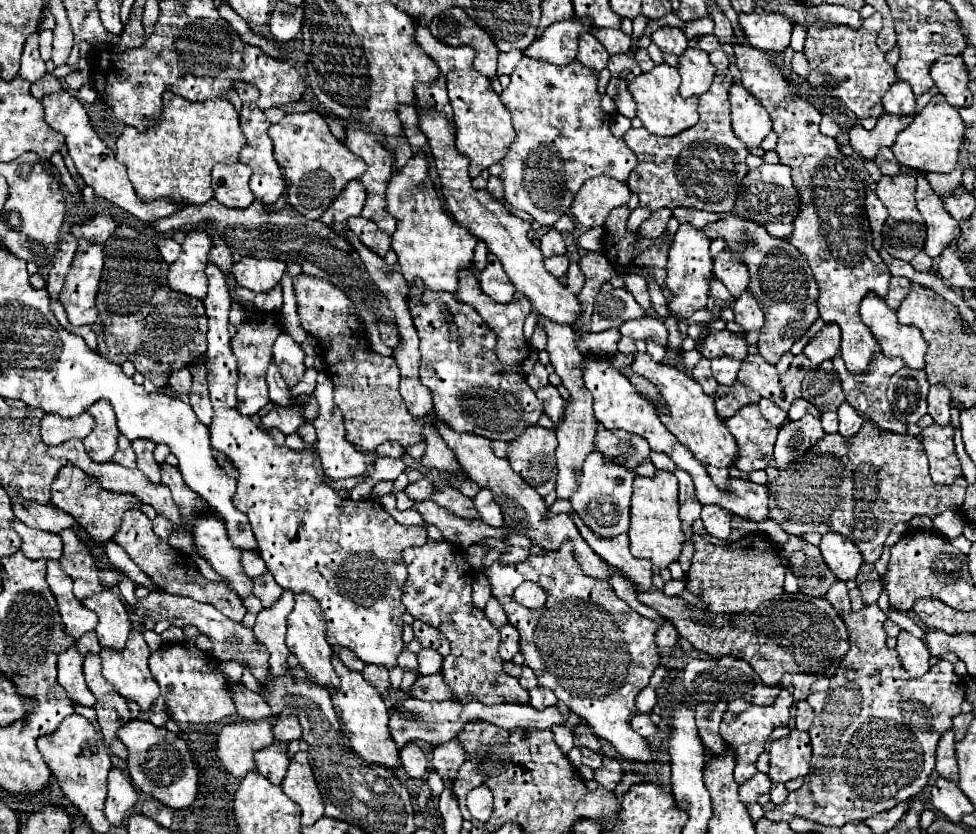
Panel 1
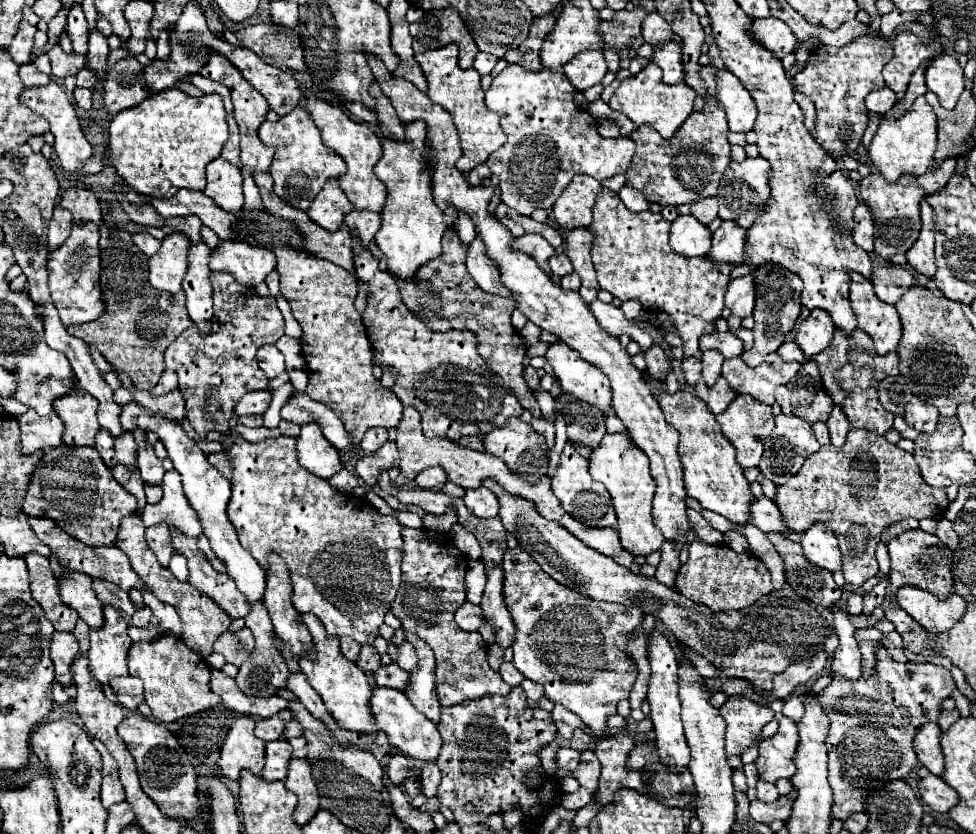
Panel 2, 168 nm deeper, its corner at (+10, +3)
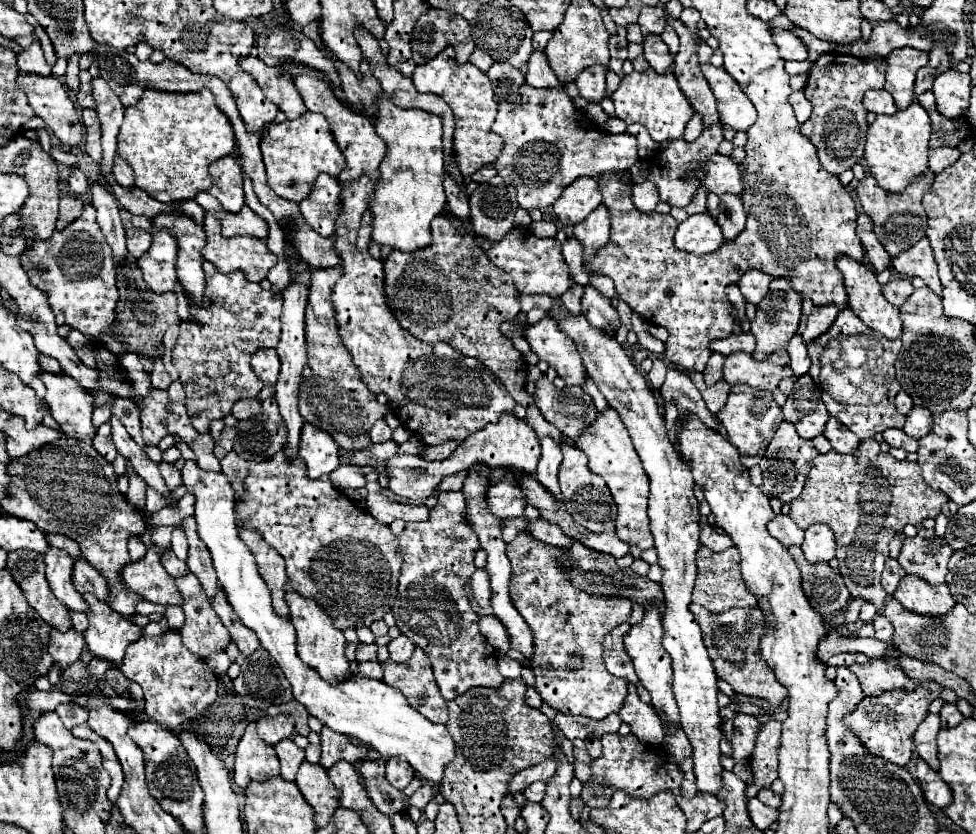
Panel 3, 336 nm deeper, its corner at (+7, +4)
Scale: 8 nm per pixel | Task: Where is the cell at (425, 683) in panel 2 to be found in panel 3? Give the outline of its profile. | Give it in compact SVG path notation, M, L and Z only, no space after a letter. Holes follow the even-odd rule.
M419 647L409 663L391 663L391 671L385 671L383 681L395 689L401 689L409 705L423 713L429 721L447 723L447 703L435 683L429 657Z

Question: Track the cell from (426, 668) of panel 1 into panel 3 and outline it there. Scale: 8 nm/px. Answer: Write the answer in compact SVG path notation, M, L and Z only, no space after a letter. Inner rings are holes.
M401 635L397 639L391 639L387 649L389 649L389 659L395 661L395 663L407 663L411 659L413 651L415 651L413 643L409 643L409 639L405 635Z

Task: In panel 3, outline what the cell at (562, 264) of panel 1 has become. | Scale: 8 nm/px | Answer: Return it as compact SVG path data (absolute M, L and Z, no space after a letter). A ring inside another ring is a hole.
M569 237L563 243L563 259L565 259L567 267L569 267L571 279L575 283L581 283L581 285L587 286L587 283L589 283L589 275L583 269L583 247L581 247L581 243L577 243L575 237Z

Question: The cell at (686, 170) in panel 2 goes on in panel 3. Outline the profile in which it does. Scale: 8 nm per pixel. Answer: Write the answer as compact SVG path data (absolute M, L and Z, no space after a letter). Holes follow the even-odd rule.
M717 121L715 127L705 127L695 141L675 139L669 143L666 149L659 150L659 155L655 155L647 167L647 171L649 171L647 179L651 183L655 183L655 187L659 191L659 199L669 203L671 207L687 207L691 203L695 191L701 187L701 175L705 173L705 171L701 171L701 167L705 165L705 161L711 155L717 153L721 141L723 141L723 123Z

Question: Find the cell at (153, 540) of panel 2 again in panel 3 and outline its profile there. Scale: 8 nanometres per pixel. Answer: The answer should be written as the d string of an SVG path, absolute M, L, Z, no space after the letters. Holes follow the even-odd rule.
M171 549L161 555L161 563L163 563L165 571L167 571L171 577L179 577L179 575L185 575L185 573L187 573L187 565L185 565L183 561L179 561L179 559L171 553Z

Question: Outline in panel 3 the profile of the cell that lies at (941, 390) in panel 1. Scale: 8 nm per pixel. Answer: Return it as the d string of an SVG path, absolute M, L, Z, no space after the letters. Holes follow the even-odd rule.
M913 407L911 413L907 415L903 431L909 437L921 439L921 437L925 437L929 433L929 427L933 427L933 415L931 415L931 411L927 407Z

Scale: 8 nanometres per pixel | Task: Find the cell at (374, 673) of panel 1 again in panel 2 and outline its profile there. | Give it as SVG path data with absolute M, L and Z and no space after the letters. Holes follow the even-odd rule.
M362 646L356 664L358 664L366 674L372 674L372 672L376 672L376 670L380 668L380 654L374 650L374 646Z

